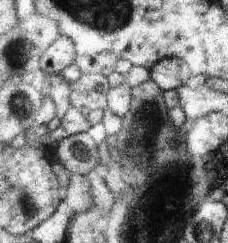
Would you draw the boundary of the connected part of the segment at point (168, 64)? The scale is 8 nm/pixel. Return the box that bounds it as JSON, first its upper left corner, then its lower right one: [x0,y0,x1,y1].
[152,58,194,90]

